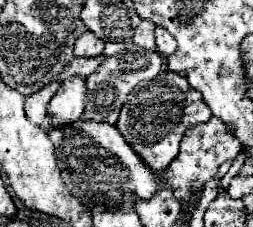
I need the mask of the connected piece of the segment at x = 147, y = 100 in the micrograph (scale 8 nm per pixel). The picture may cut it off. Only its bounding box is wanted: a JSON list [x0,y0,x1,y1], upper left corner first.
[116,71,212,173]

